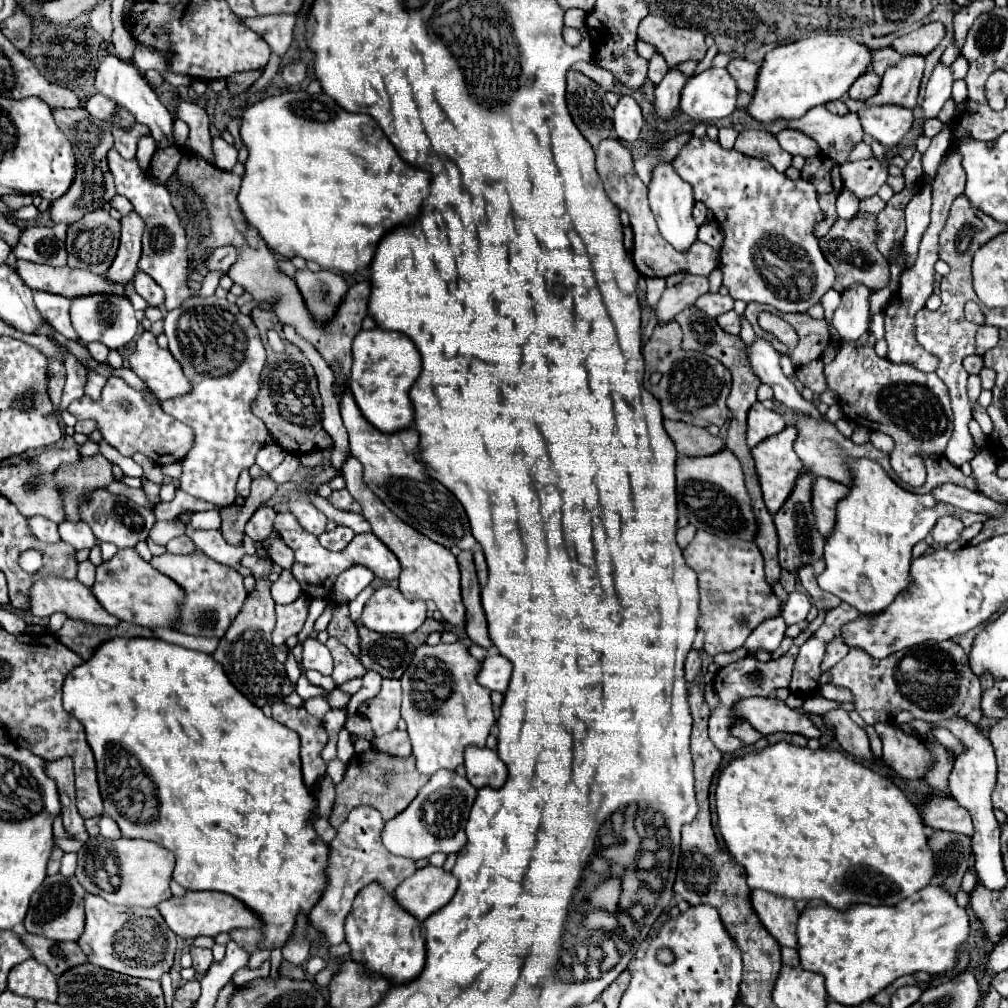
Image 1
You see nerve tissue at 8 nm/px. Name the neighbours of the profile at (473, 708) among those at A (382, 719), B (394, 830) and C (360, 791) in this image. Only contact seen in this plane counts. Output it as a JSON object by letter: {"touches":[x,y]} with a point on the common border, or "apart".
{"A":{"touches":[401,687]},"B":{"touches":[443,769]},"C":{"touches":[417,769]}}

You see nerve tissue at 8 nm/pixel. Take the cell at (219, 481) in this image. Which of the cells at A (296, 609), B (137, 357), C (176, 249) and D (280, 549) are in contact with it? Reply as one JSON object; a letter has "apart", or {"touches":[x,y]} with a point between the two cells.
{"A":"apart","B":{"touches":[184,375]},"C":{"touches":[182,303]},"D":"apart"}

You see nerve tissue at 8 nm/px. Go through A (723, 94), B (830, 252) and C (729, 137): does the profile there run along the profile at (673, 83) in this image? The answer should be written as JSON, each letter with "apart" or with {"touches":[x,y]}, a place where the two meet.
{"A":{"touches":[680,93]},"B":"apart","C":"apart"}

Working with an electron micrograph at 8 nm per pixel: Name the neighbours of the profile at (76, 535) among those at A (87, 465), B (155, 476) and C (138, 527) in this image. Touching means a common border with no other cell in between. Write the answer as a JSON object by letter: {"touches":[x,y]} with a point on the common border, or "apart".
{"A":{"touches":[71,520]},"B":"apart","C":{"touches":[90,529]}}

